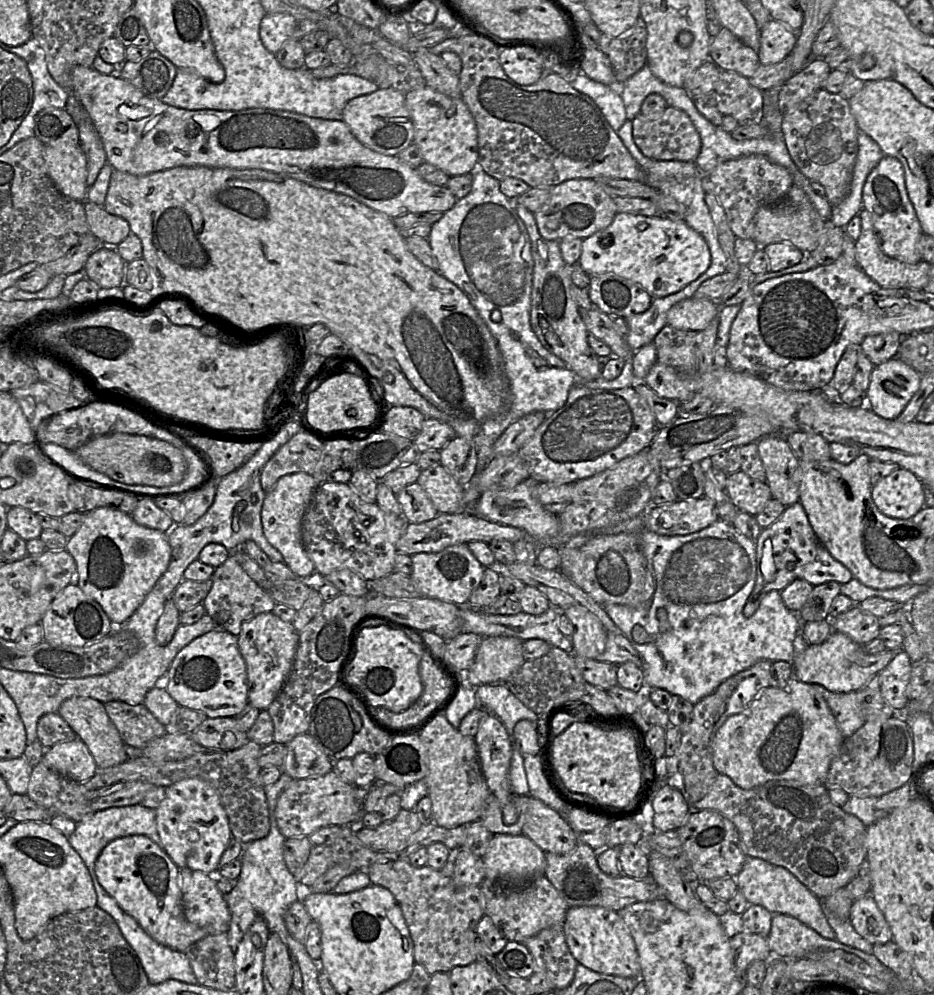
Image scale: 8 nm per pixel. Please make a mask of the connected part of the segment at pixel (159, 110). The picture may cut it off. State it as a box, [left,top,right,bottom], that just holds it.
[71,66,458,219]

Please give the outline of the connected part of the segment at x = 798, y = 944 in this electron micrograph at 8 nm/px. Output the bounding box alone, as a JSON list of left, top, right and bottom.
[767,914,890,971]

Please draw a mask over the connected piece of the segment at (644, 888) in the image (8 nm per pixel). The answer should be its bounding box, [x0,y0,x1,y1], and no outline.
[544,843,664,912]

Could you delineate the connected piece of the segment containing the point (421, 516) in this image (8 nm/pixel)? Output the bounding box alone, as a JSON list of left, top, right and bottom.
[396,482,439,524]

